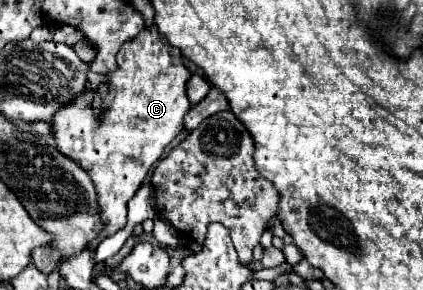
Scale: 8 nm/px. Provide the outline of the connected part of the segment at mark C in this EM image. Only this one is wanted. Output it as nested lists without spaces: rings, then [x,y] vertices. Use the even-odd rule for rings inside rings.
[[[154,25],[122,45],[116,59],[118,71],[110,75],[108,95],[102,97],[102,121],[98,123],[94,115],[86,113],[94,97],[84,95],[76,99],[76,103],[70,103],[66,111],[58,111],[52,123],[58,151],[78,161],[78,165],[88,171],[98,191],[98,205],[106,227],[96,243],[90,243],[90,249],[94,249],[102,237],[114,235],[126,225],[128,201],[140,189],[164,149],[184,131],[184,115],[192,107],[186,95],[192,73],[186,69],[180,51],[172,47]]]

